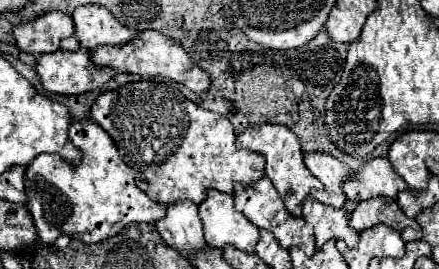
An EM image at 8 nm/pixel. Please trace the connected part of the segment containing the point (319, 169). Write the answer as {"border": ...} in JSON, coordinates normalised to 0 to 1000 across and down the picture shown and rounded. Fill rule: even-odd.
{"border":[[[713,561],[713,569],[695,569],[695,613],[699,628],[736,680],[736,710],[718,717],[718,740],[727,740],[740,762],[759,762],[759,770],[781,770],[786,747],[786,717],[777,710],[777,680],[790,665],[804,665],[809,643],[795,628],[790,606],[781,606],[777,591],[749,576],[749,569],[731,569],[731,561]]]}

